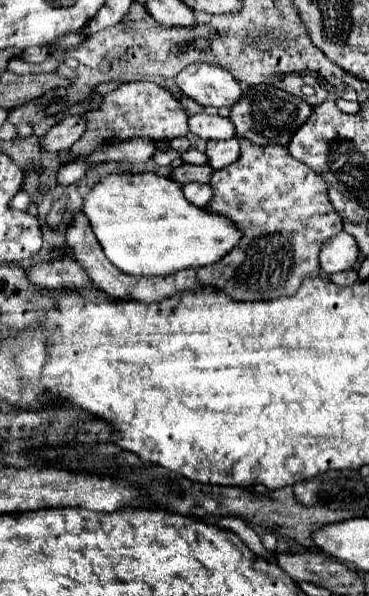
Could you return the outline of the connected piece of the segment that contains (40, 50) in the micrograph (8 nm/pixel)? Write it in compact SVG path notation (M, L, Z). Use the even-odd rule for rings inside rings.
M28 47L20 53L20 59L30 63L42 63L48 57L48 47Z

